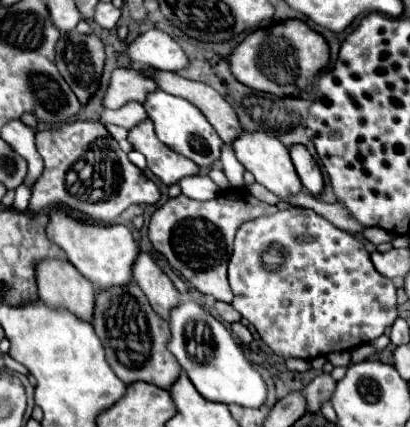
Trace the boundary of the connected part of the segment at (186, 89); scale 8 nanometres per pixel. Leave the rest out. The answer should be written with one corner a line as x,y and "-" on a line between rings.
159,72
157,84
169,94
175,94
193,102
205,114
205,118
213,124
213,128
217,130
223,142
231,144
245,132
231,104
221,94
217,94
211,86
181,78
179,74
173,74
173,72

